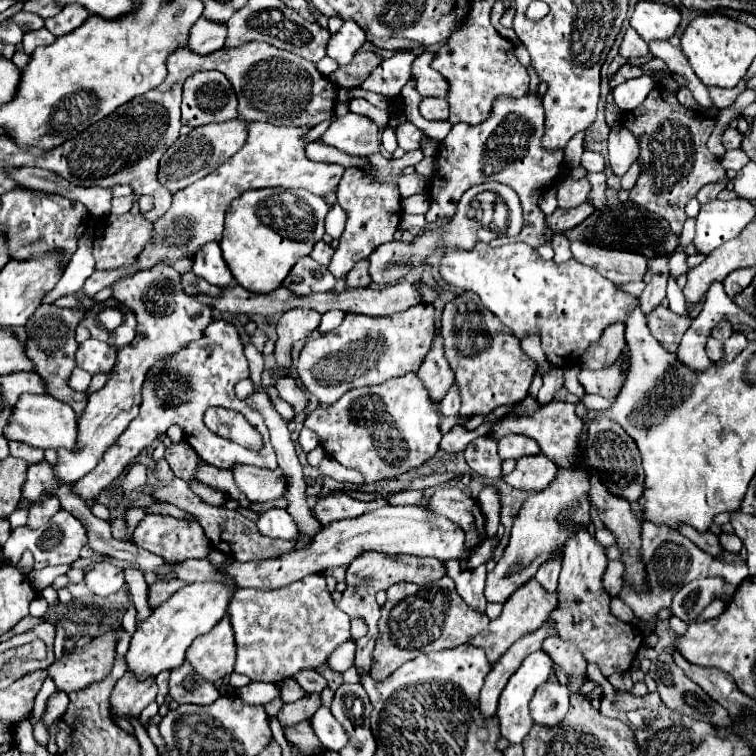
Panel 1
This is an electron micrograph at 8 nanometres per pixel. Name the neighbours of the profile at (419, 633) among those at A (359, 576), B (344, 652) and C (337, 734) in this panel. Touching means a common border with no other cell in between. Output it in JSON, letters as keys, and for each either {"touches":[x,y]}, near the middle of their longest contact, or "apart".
{"A":{"touches":[416,583]},"B":"apart","C":"apart"}

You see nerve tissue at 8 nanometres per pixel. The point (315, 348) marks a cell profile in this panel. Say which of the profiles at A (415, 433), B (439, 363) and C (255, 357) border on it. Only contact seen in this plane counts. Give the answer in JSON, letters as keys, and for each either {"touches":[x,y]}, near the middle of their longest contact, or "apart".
{"A":{"touches":[370,385]},"B":{"touches":[427,350]},"C":"apart"}

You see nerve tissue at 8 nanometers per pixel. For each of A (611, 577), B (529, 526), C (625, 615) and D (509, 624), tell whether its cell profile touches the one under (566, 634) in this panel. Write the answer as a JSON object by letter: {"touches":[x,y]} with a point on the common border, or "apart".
{"A":{"touches":[602,581]},"B":{"touches":[570,533]},"C":{"touches":[616,616]},"D":{"touches":[556,605]}}

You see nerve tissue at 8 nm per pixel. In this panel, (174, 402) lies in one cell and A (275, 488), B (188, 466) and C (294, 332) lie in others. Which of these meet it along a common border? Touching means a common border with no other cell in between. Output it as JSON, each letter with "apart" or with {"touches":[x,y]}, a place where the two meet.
{"A":{"touches":[254,465]},"B":{"touches":[193,449]},"C":"apart"}

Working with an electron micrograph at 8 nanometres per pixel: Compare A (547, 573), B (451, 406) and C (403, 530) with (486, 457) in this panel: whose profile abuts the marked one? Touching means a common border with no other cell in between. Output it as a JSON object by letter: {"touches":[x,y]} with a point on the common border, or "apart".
{"A":"apart","B":"apart","C":"apart"}

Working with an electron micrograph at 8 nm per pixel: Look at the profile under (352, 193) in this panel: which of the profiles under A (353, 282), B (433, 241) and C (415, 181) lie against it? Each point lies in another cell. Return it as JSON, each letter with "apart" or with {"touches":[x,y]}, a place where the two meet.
{"A":{"touches":[352,268]},"B":{"touches":[378,246]},"C":{"touches":[399,191]}}

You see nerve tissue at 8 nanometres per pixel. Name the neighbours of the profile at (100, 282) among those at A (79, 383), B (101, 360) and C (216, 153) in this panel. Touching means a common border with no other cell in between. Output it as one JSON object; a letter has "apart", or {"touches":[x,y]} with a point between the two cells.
{"A":"apart","B":"apart","C":{"touches":[220,165]}}

